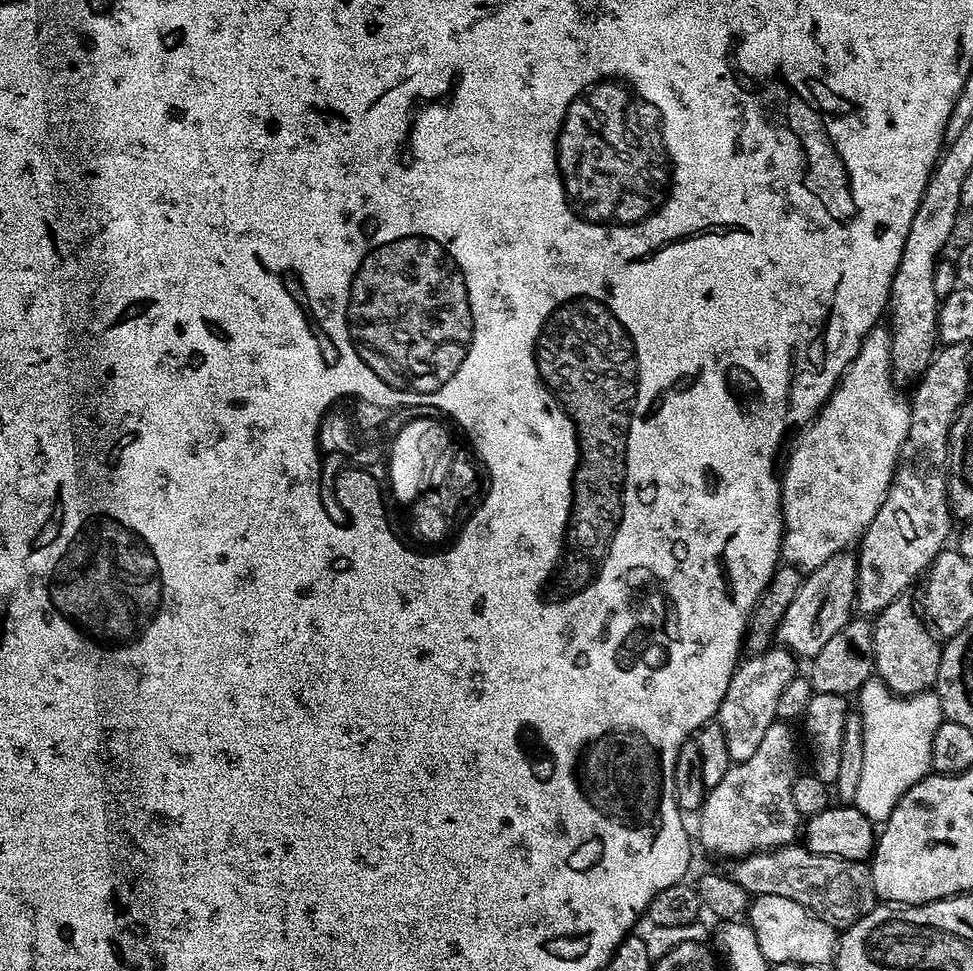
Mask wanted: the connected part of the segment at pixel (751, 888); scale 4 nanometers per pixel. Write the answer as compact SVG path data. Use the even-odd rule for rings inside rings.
M789 846L741 856L733 859L731 864L730 876L753 897L782 895L835 926L852 924L878 904L869 865L859 860L819 856L803 846Z

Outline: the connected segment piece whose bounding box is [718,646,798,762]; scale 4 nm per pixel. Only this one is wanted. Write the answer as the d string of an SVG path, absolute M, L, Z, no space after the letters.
M773 646L760 655L743 659L737 665L718 713L718 722L726 734L726 742L730 746L730 758L734 762L750 758L750 754L758 750L766 730L777 719L778 699L798 674L796 664L798 664L797 657L788 649Z

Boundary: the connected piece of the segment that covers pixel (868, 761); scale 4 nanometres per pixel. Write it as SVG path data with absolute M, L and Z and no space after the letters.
M879 679L867 680L860 687L858 693L860 707L858 713L862 722L862 749L865 751L865 758L862 763L862 776L859 779L857 796L854 806L866 814L873 822L883 822L890 818L894 806L914 786L925 776L929 775L932 767L930 750L934 742L934 734L942 722L940 711L940 700L936 697L935 691L920 692L916 696L896 696Z

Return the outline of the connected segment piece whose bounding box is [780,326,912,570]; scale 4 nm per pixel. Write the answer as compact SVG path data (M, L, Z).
M877 326L862 342L858 354L848 364L848 368L840 377L840 381L836 383L834 391L820 405L820 410L814 419L797 435L801 436L797 438L796 445L793 446L792 453L788 456L788 461L785 464L783 461L782 479L780 480L780 513L784 515L784 537L780 540L780 559L785 565L795 566L801 570L811 570L822 566L822 562L826 562L834 554L851 549L870 526L874 514L878 514L878 506L882 506L882 502L888 493L888 487L902 450L902 442L906 442L906 434L910 430L912 410L909 401L905 397L903 400L896 393L895 386L897 387L892 374L892 337L887 327Z

